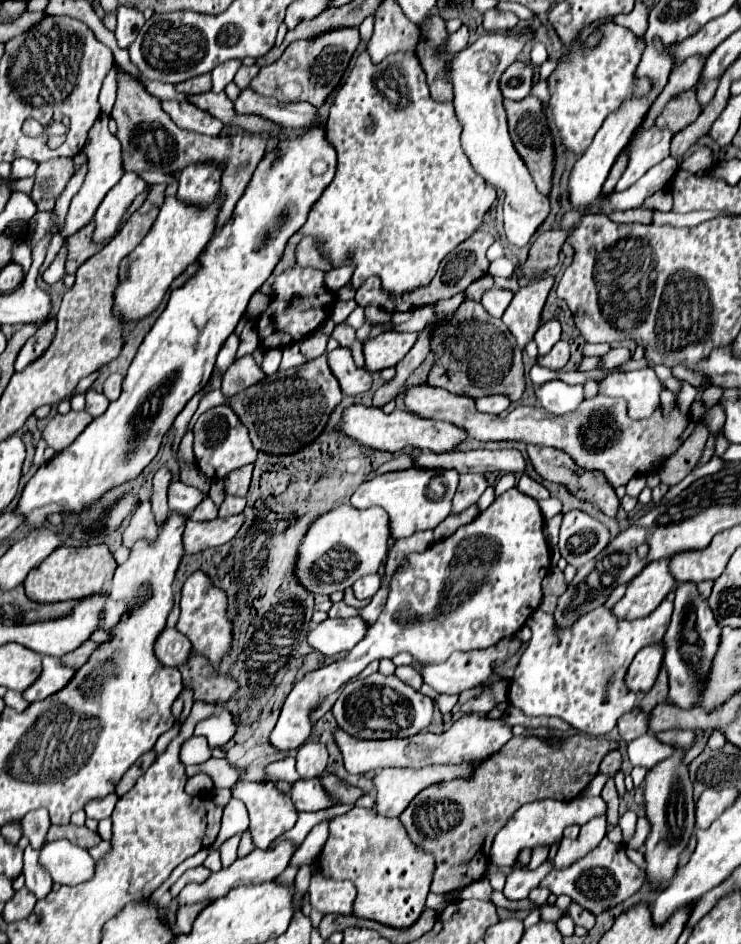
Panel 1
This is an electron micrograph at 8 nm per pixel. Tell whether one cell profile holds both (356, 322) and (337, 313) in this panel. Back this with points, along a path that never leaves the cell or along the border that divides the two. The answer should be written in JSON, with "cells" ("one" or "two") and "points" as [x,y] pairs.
{"cells":"two","points":[[345,321],[349,317],[349,315],[358,307],[358,305]]}

